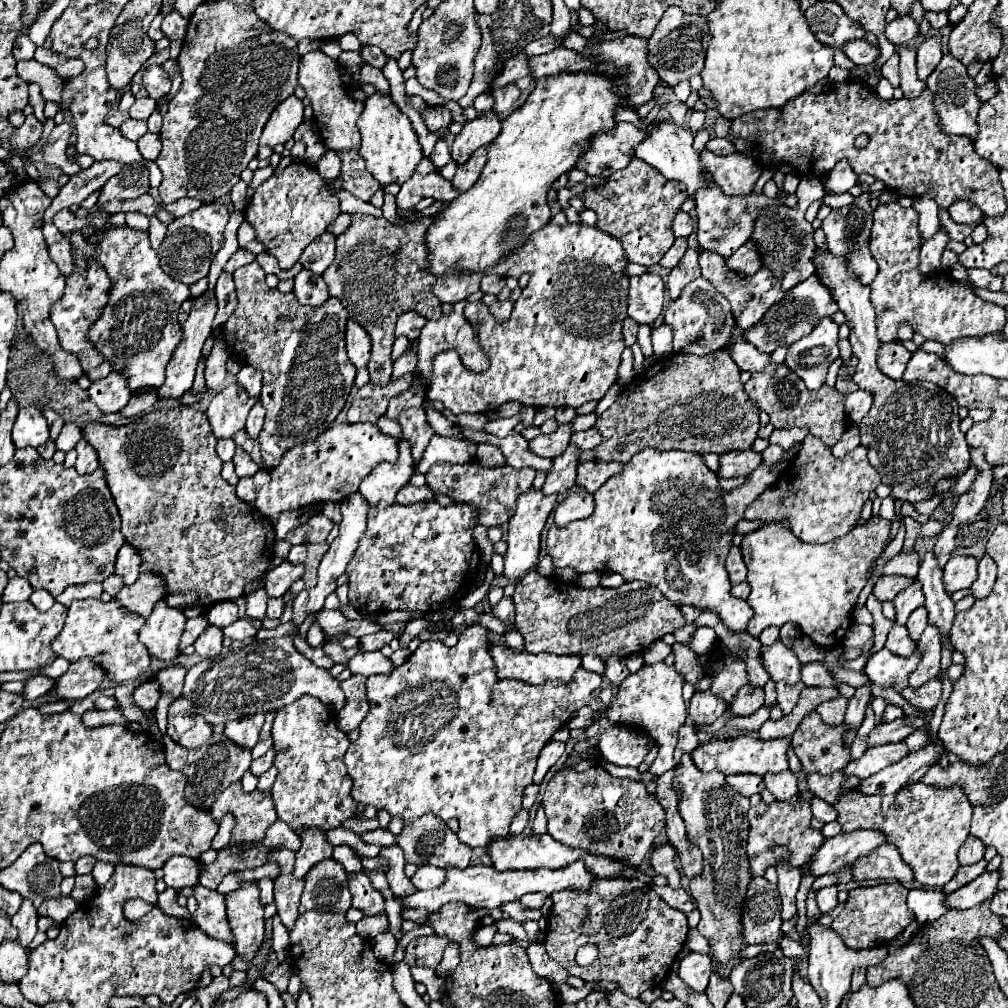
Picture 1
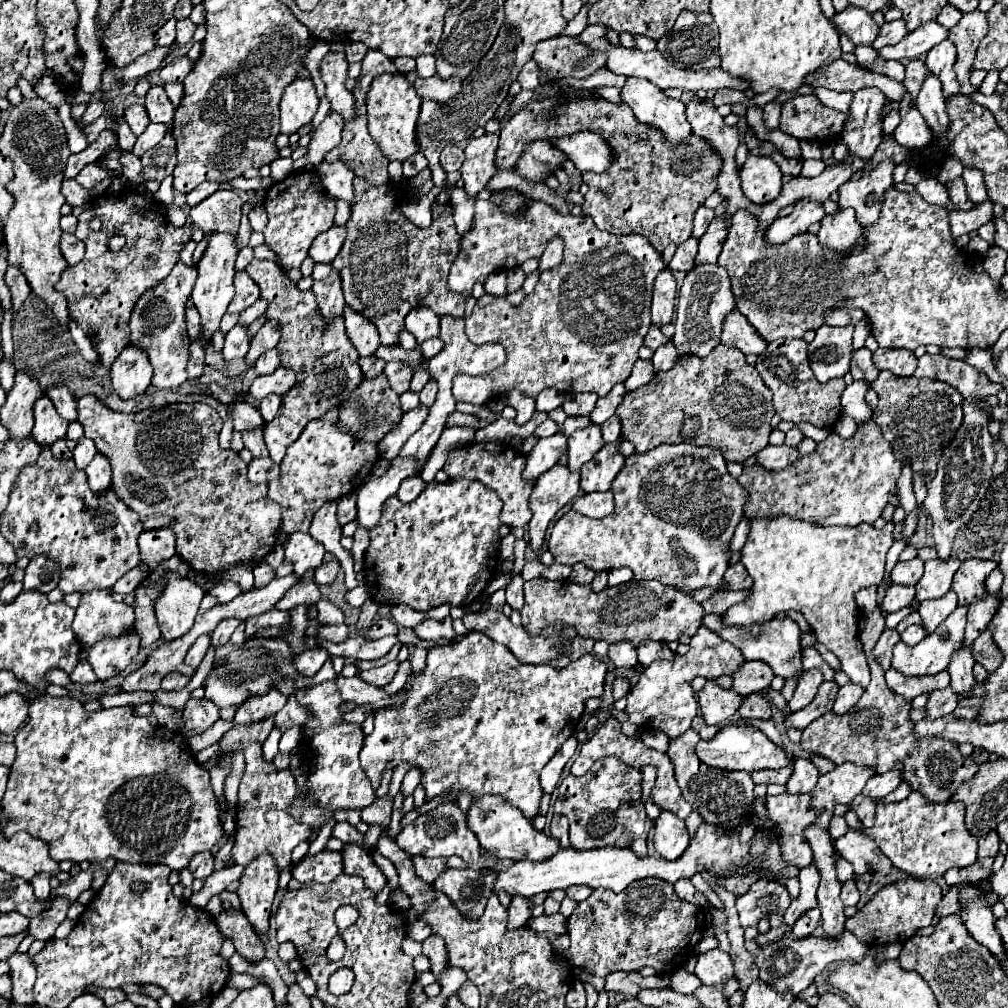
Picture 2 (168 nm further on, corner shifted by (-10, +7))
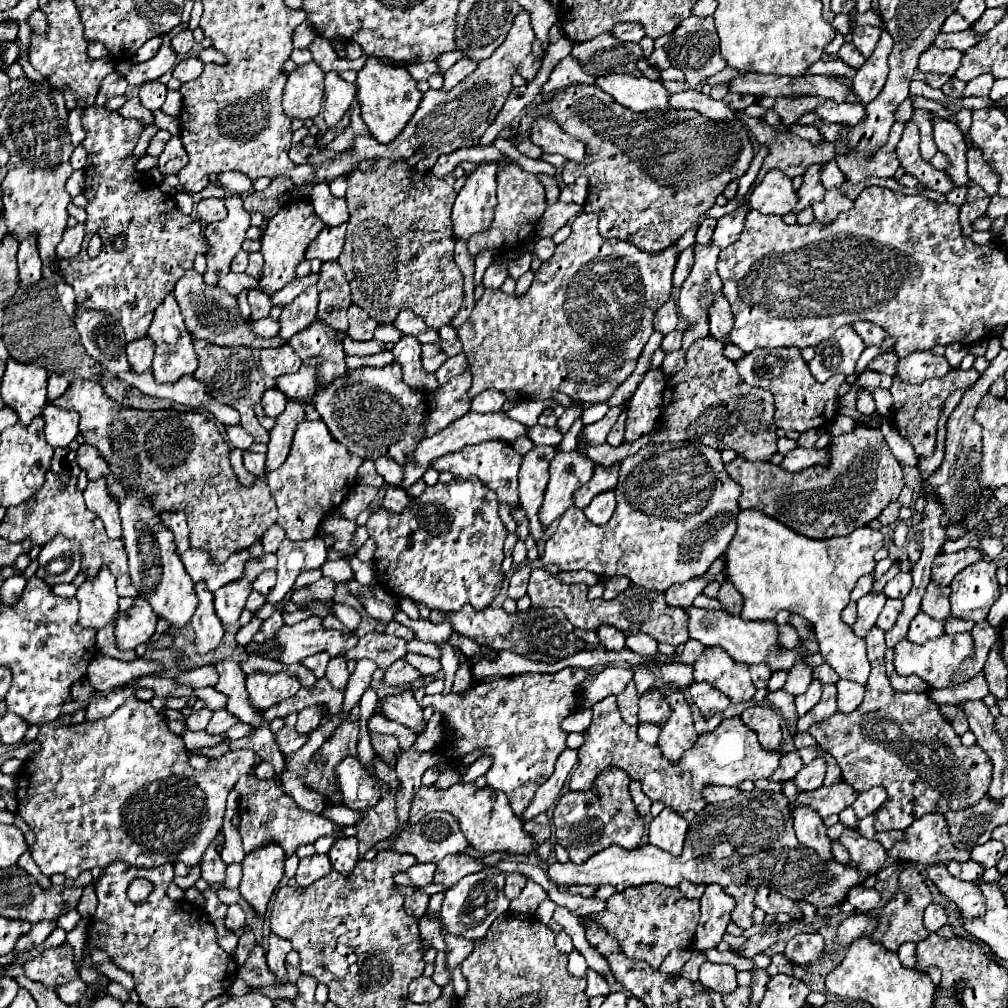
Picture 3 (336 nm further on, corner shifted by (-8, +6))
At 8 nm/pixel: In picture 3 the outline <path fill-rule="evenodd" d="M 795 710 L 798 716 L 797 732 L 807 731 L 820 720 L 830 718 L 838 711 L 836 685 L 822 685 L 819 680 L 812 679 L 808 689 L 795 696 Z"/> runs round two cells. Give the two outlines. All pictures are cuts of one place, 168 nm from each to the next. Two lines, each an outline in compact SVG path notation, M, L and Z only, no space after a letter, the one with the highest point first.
M812 679L812 683L808 689L795 696L795 710L798 717L804 716L820 701L822 695L822 684L819 680Z
M827 683L822 686L820 701L804 716L798 717L795 730L797 732L807 731L812 725L830 718L838 711L837 708L837 688L836 685Z

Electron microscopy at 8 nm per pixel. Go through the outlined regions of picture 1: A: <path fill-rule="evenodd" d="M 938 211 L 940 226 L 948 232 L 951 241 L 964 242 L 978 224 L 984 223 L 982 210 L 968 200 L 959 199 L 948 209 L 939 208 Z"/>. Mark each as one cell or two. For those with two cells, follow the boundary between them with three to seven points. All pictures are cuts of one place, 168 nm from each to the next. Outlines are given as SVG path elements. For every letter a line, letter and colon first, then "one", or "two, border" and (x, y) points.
A: two, border (947, 209), (950, 217), (960, 224), (969, 224), (982, 218)

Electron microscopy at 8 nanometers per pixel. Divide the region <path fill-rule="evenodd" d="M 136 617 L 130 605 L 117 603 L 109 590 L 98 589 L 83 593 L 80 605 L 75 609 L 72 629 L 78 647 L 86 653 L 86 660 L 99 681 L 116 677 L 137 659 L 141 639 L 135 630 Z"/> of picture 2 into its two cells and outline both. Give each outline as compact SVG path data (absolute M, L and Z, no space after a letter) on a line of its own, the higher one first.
M98 589L83 593L80 598L80 605L75 609L75 616L72 622L72 629L78 647L87 651L98 641L106 638L121 638L124 634L132 633L135 630L136 617L130 605L125 602L117 603L110 596L109 590Z
M136 630L121 638L106 638L95 643L86 653L86 660L99 681L116 677L137 659L141 639Z

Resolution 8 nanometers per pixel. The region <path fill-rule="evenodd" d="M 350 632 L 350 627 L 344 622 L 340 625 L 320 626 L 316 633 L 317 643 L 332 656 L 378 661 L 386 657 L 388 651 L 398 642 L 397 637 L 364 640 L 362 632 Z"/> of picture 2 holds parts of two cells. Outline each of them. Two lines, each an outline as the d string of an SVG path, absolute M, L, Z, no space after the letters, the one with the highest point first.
M344 622L340 625L320 626L316 633L316 638L325 639L336 644L344 643L350 636L350 632L350 627Z
M362 632L358 634L350 633L344 643L336 644L320 638L317 638L317 640L317 643L321 648L326 649L329 655L374 661L386 657L388 651L398 642L397 637L381 637L373 641L364 640Z

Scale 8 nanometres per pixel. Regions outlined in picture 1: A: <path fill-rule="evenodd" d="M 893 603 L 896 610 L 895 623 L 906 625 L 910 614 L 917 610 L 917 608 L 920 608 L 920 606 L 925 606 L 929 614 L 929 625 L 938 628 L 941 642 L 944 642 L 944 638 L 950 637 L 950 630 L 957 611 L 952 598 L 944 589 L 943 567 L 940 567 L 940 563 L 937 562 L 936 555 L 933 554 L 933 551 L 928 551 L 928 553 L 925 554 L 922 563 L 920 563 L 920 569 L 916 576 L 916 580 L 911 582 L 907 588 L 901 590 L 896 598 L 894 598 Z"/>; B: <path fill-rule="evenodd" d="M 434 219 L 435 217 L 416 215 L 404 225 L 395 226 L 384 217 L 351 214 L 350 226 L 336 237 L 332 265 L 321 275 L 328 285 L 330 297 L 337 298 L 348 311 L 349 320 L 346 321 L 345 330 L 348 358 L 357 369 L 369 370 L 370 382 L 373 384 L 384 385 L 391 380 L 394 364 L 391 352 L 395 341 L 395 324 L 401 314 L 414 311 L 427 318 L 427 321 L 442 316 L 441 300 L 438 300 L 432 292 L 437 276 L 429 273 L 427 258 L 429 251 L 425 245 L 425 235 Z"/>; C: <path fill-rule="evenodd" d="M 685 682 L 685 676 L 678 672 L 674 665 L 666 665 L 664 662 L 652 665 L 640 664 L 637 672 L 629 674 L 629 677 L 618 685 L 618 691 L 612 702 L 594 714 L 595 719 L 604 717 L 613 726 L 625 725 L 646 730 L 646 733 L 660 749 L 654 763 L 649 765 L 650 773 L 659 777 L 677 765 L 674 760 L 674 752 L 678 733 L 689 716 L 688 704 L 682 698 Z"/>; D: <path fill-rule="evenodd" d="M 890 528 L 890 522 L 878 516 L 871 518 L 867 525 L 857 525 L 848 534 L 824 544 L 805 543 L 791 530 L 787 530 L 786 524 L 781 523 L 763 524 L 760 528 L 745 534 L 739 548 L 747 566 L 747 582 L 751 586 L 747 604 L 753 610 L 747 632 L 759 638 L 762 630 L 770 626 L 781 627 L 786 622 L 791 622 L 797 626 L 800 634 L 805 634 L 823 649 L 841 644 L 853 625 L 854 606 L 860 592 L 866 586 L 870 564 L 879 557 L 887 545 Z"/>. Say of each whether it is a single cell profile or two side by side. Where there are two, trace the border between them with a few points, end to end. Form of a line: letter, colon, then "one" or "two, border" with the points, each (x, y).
A: two, border (916, 580), (922, 587), (924, 605)
B: two, border (349, 319), (352, 318), (370, 339), (370, 354), (366, 364), (367, 367)
C: one
D: one

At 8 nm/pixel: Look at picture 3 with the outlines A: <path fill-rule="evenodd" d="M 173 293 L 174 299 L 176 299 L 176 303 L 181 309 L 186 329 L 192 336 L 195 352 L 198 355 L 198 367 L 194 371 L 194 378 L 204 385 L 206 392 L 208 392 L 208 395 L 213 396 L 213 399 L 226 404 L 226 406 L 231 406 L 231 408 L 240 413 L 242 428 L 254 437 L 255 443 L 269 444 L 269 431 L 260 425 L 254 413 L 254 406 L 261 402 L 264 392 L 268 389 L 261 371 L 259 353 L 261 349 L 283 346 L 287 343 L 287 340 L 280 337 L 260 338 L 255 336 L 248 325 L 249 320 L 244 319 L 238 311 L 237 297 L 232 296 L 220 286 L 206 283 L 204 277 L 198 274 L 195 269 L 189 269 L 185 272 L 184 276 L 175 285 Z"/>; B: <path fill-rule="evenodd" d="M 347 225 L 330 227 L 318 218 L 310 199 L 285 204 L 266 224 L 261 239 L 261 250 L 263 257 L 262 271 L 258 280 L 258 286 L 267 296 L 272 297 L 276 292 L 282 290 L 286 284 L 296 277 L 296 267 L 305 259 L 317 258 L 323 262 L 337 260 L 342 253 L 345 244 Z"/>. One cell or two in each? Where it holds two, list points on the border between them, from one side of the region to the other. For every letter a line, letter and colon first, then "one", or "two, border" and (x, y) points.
A: two, border (193, 339), (202, 338), (222, 346), (245, 345), (259, 350)
B: two, border (325, 227), (307, 245), (304, 253), (305, 258)

